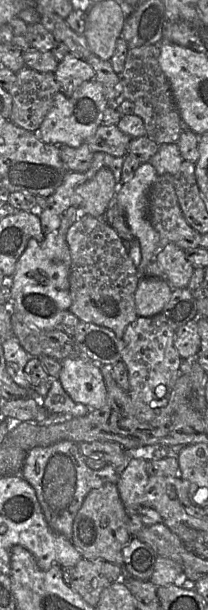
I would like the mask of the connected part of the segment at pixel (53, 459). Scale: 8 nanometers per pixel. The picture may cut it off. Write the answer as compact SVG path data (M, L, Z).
M63 440L45 447L34 447L26 452L20 475L35 490L47 523L57 533L69 539L72 536L73 521L85 497L93 489L106 482L115 483L120 470L107 466L107 470L93 470L86 465L78 444Z

